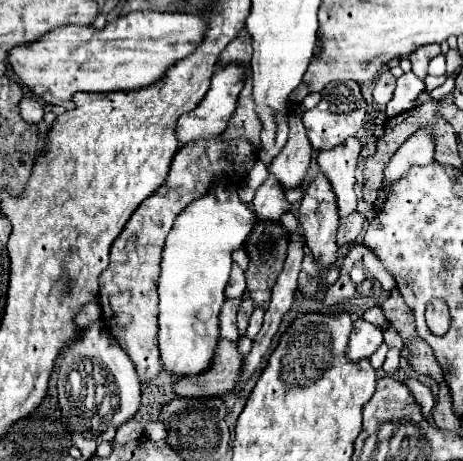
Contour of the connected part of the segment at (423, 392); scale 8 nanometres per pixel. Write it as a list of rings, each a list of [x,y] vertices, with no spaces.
[[[413,378],[407,380],[405,384],[407,384],[409,390],[413,392],[415,400],[419,402],[419,406],[423,408],[423,416],[425,416],[425,418],[431,418],[431,410],[433,410],[433,406],[435,406],[435,400],[433,400],[431,390],[429,390],[425,384],[421,384],[419,380],[413,380]]]

